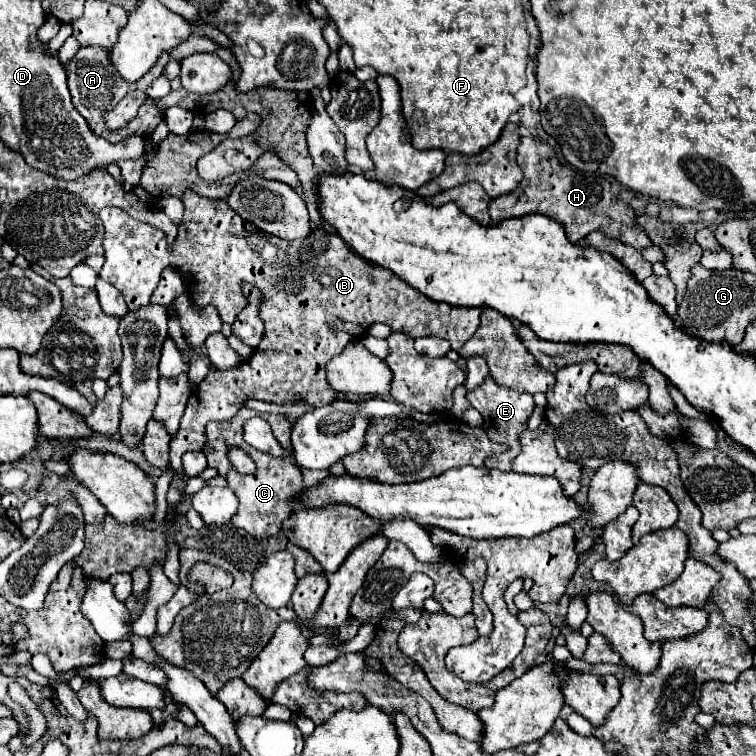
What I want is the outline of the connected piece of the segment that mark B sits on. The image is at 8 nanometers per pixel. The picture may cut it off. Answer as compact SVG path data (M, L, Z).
M185 191L181 197L185 205L185 215L179 225L177 239L173 243L167 241L165 233L159 229L153 229L141 221L135 221L129 217L123 209L117 207L105 207L99 217L105 225L105 265L101 269L101 277L113 283L125 297L127 307L139 309L149 303L157 281L161 277L161 271L165 267L173 267L181 273L187 293L191 299L199 305L215 305L219 317L223 323L233 323L237 313L247 305L247 297L241 291L241 281L255 285L263 299L259 315L265 323L265 337L261 345L255 347L255 353L245 359L241 365L237 365L231 371L219 371L215 367L209 369L207 379L201 381L193 395L189 397L189 405L185 409L185 415L181 419L181 427L177 435L171 439L171 469L177 471L177 475L183 481L183 489L189 481L189 477L183 471L183 453L187 451L201 451L205 445L205 425L209 421L229 421L235 417L235 413L241 409L241 403L245 399L261 399L261 401L273 401L273 403L295 403L295 401L307 401L311 405L327 405L335 401L337 391L329 387L329 381L325 377L327 363L341 351L345 351L345 345L351 341L359 341L367 335L367 329L373 323L385 323L393 331L405 333L409 337L443 337L451 343L451 347L457 351L461 345L475 333L479 327L479 313L481 309L453 309L445 303L433 303L417 289L411 289L407 283L403 283L399 277L395 277L391 271L385 271L381 267L375 267L371 263L365 263L357 253L353 253L345 241L337 233L329 233L327 229L313 229L309 237L297 239L297 241L285 241L279 237L273 237L269 233L263 233L253 223L243 221L225 201L213 201L207 197L201 197L193 191Z

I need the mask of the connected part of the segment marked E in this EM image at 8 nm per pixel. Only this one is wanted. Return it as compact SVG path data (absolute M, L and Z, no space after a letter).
M487 377L485 383L483 383L479 389L467 393L467 399L469 399L469 403L483 415L483 419L485 419L483 425L485 425L485 429L487 429L487 437L489 437L489 439L499 439L501 443L511 445L509 451L505 451L505 453L501 453L501 455L489 457L489 459L485 461L485 467L493 467L493 469L501 469L501 471L511 471L513 457L521 451L519 435L527 429L527 419L529 419L531 411L535 409L533 397L527 395L527 393L517 393L517 391L513 391L513 389L505 389L505 387L497 385L491 377Z

